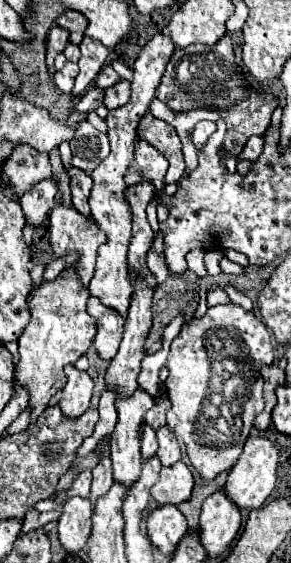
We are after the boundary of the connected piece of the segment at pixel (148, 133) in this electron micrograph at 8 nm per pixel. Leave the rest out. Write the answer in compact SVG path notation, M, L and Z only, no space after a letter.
M146 112L138 126L138 138L152 144L170 162L170 168L166 174L166 184L178 182L184 176L186 164L184 164L184 156L182 156L182 144L180 144L176 130L170 124L154 118L152 112Z

